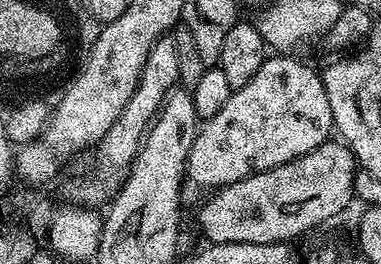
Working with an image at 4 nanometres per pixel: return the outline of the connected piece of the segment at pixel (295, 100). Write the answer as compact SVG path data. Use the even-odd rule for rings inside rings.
M297 56L266 57L259 72L255 72L247 84L236 87L227 104L223 104L213 118L204 119L195 136L195 144L191 144L188 181L212 188L230 186L250 178L252 174L279 168L279 164L287 164L319 148L319 144L330 141L334 130L331 100L327 100L327 88L323 88L320 73L316 69L313 71L307 63L300 62Z

